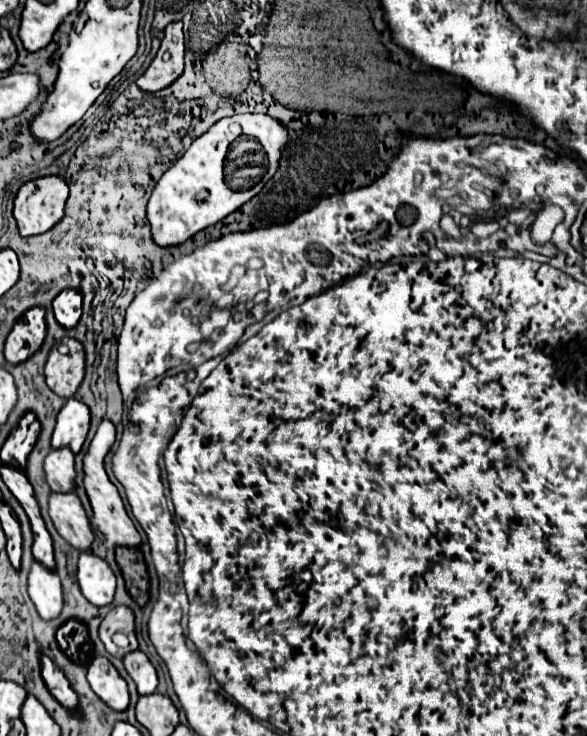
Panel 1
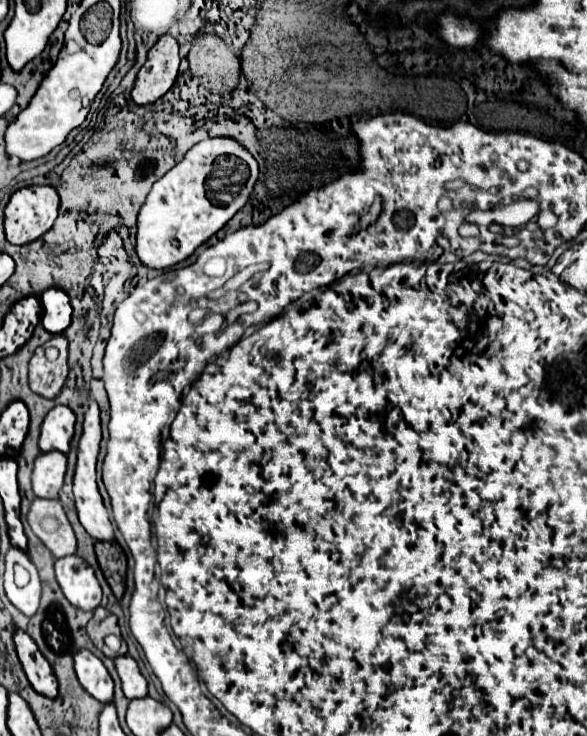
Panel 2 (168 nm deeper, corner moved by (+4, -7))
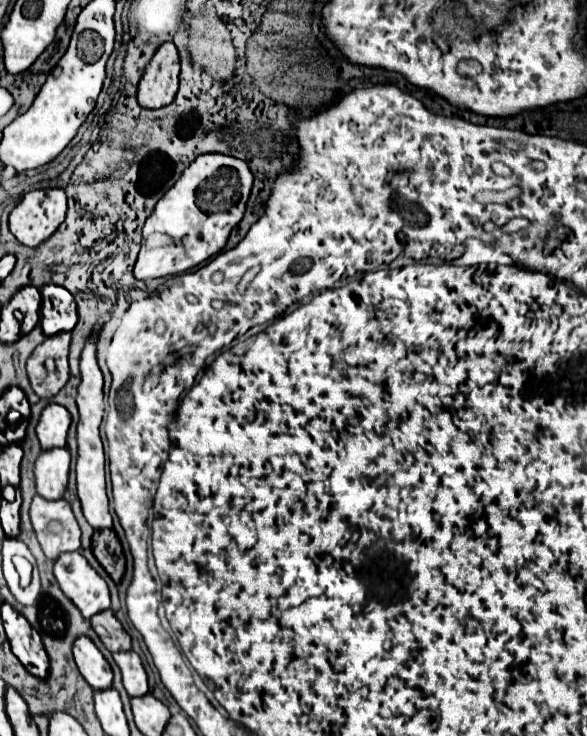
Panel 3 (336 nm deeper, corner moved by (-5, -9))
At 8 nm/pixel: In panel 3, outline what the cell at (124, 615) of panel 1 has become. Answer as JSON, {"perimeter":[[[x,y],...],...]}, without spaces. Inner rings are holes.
{"perimeter":[[[110,609],[96,613],[90,621],[92,621],[94,631],[106,645],[106,649],[110,649],[112,653],[130,649],[130,635],[124,631],[124,627],[120,625],[120,621],[116,619],[116,615]]]}

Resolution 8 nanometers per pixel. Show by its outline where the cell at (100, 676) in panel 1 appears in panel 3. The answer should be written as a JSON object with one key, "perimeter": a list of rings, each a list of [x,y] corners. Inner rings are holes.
{"perimeter":[[[86,635],[78,637],[74,641],[72,651],[74,651],[74,661],[76,661],[82,677],[92,685],[92,689],[112,687],[112,669],[90,637],[86,637]]]}

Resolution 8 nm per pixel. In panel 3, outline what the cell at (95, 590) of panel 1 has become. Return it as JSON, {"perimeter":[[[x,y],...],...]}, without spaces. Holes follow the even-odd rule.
{"perimeter":[[[78,551],[64,553],[56,559],[54,577],[62,593],[80,609],[86,619],[110,607],[106,581]]]}

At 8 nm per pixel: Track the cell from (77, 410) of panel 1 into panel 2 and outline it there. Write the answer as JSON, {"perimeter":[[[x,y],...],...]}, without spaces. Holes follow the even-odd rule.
{"perimeter":[[[57,405],[47,413],[41,425],[39,449],[69,453],[73,435],[75,435],[75,413],[69,407]]]}

